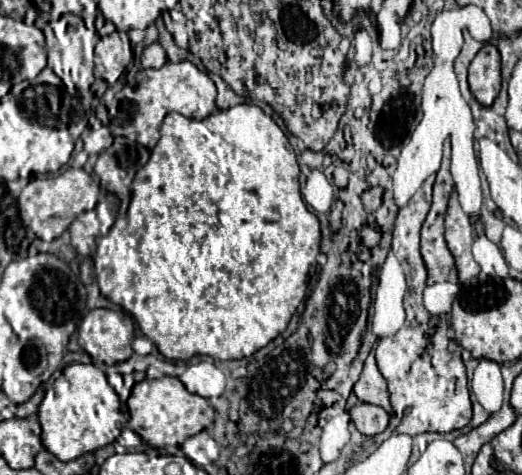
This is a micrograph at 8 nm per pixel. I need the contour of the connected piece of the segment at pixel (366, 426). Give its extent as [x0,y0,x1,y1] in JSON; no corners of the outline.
[350,403,388,437]

